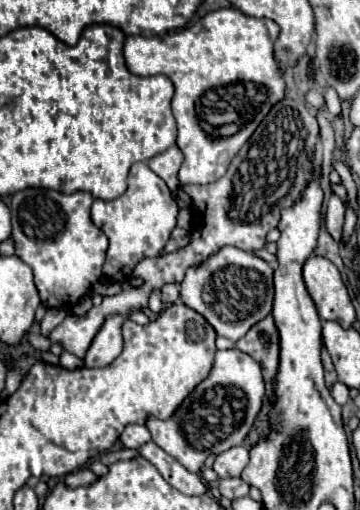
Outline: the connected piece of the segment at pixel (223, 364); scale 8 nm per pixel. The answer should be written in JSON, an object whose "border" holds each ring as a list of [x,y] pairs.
{"border":[[[237,348],[217,350],[211,374],[189,394],[189,398],[185,398],[177,414],[169,420],[149,418],[145,426],[157,446],[177,458],[189,472],[201,472],[207,456],[229,450],[229,446],[237,446],[247,438],[263,408],[263,400],[265,380],[261,366]]]}

